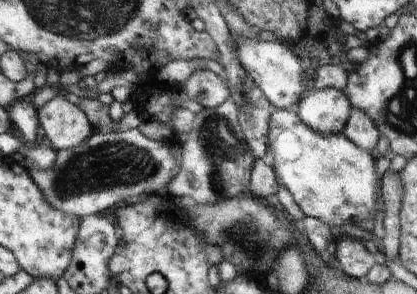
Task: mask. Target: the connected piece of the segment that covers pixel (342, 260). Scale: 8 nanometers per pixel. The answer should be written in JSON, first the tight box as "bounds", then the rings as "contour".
{"bounds":[335,236,377,278],"contour":[[[341,236],[335,239],[335,257],[341,265],[341,272],[349,277],[365,278],[377,260],[364,244],[353,237]]]}

